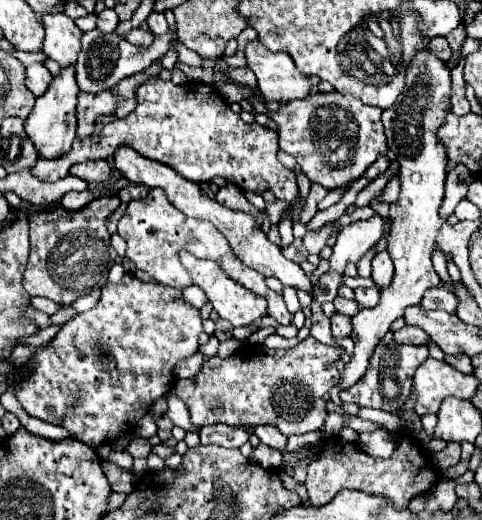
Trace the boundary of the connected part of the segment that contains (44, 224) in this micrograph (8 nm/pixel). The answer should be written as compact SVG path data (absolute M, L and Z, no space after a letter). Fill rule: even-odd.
M101 196L83 210L63 210L61 202L57 202L51 210L31 214L31 254L23 274L23 288L29 296L45 296L69 306L79 296L107 284L107 272L115 264L117 252L111 246L105 220L119 204L117 196Z

